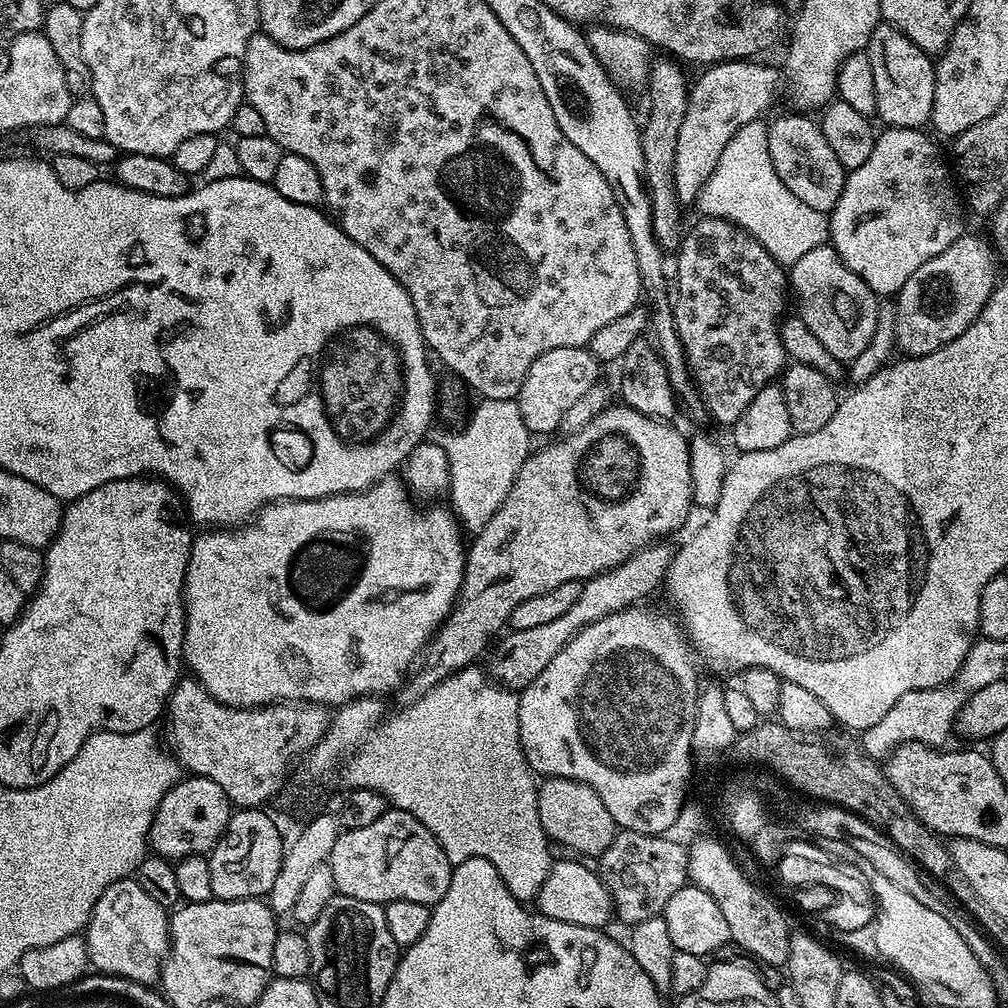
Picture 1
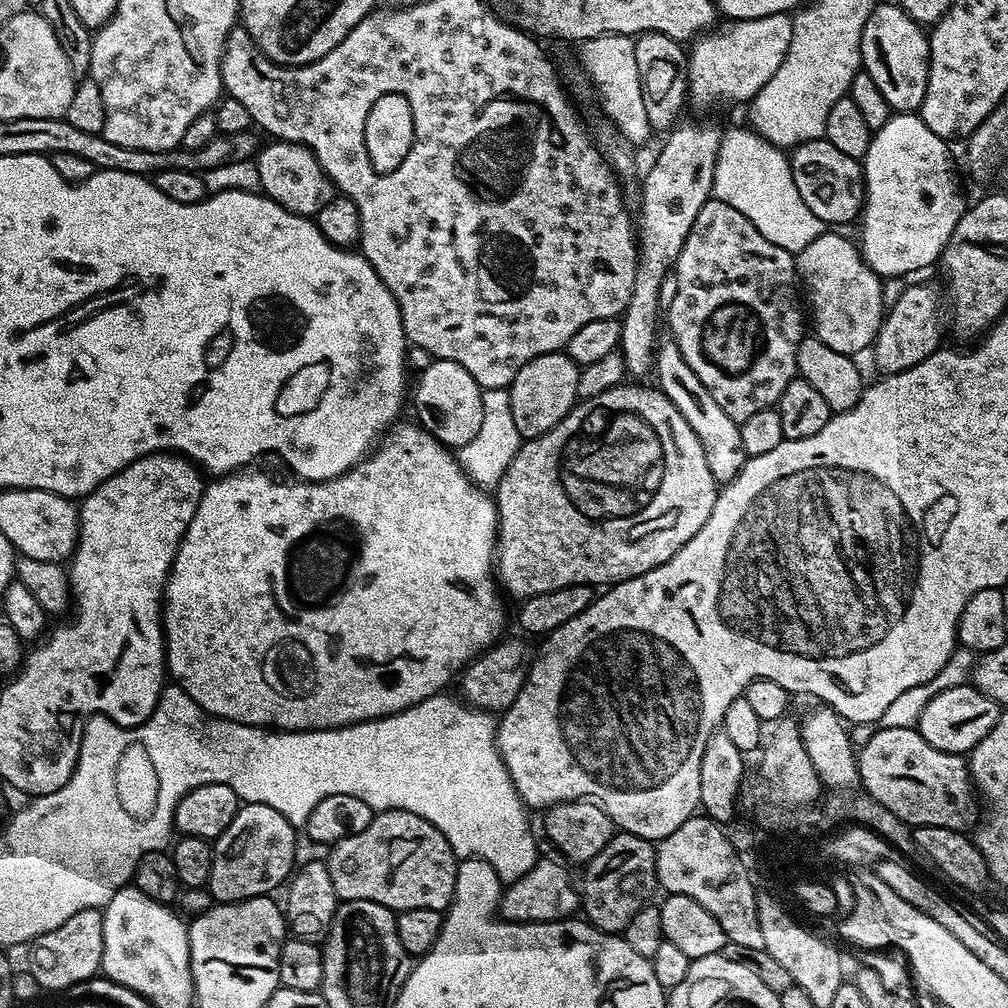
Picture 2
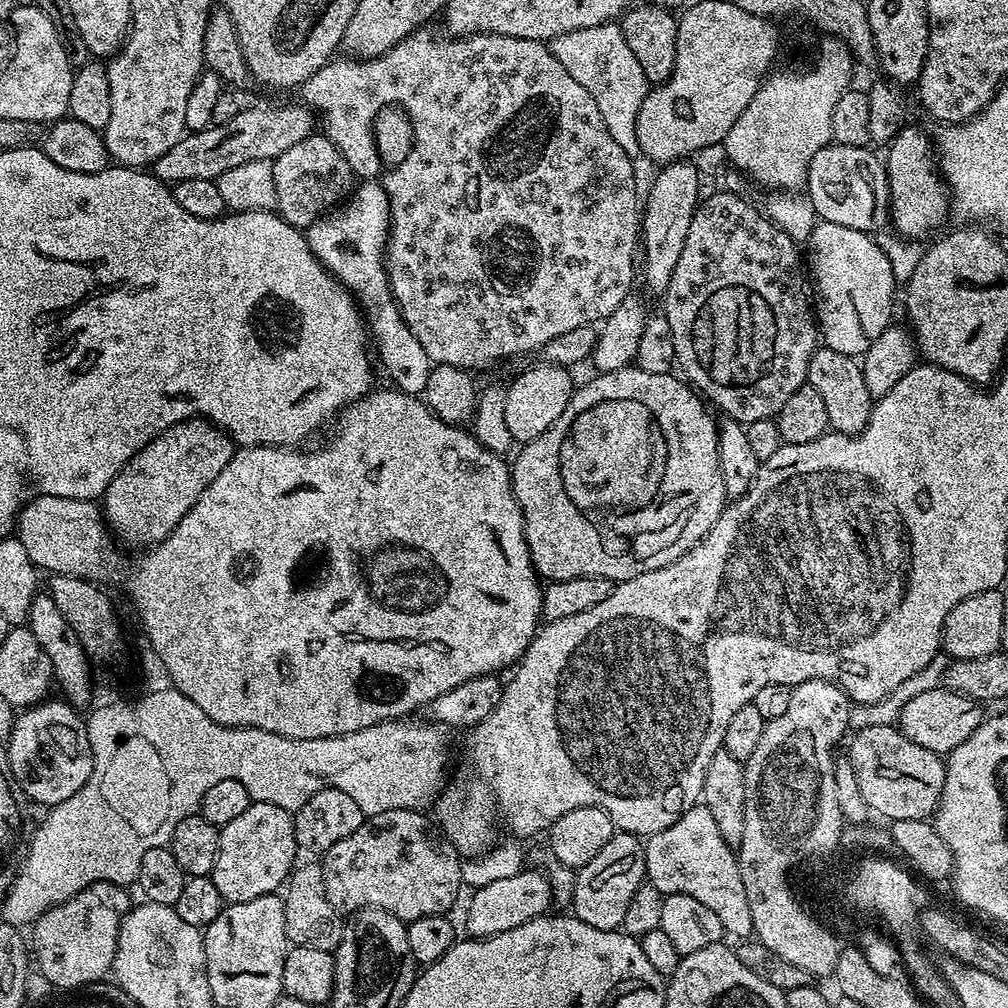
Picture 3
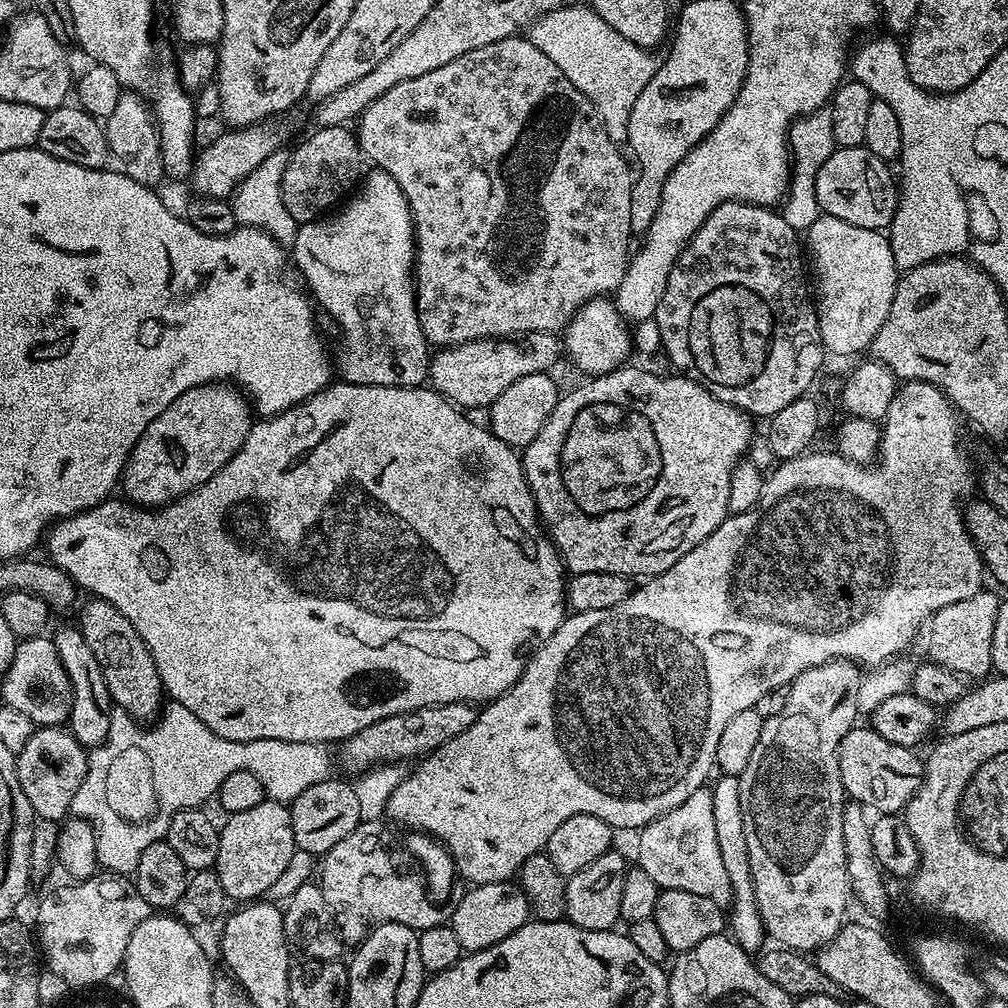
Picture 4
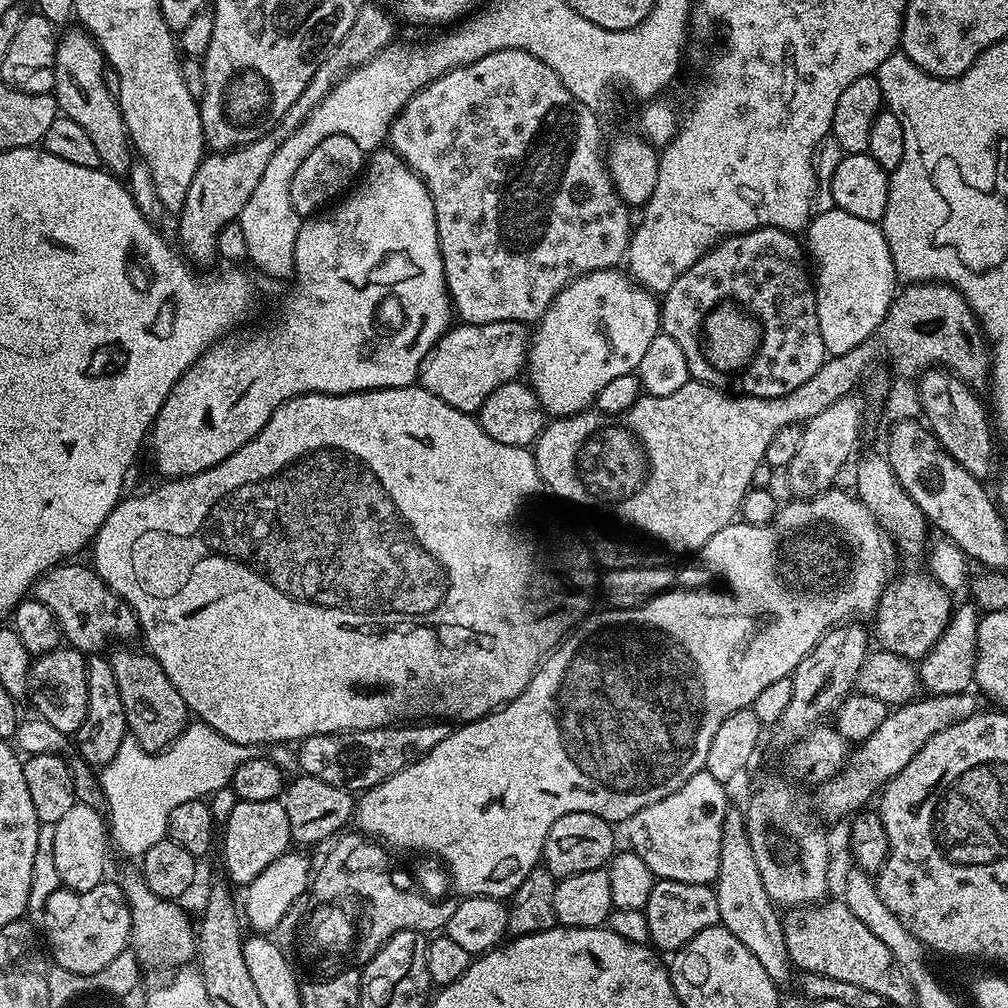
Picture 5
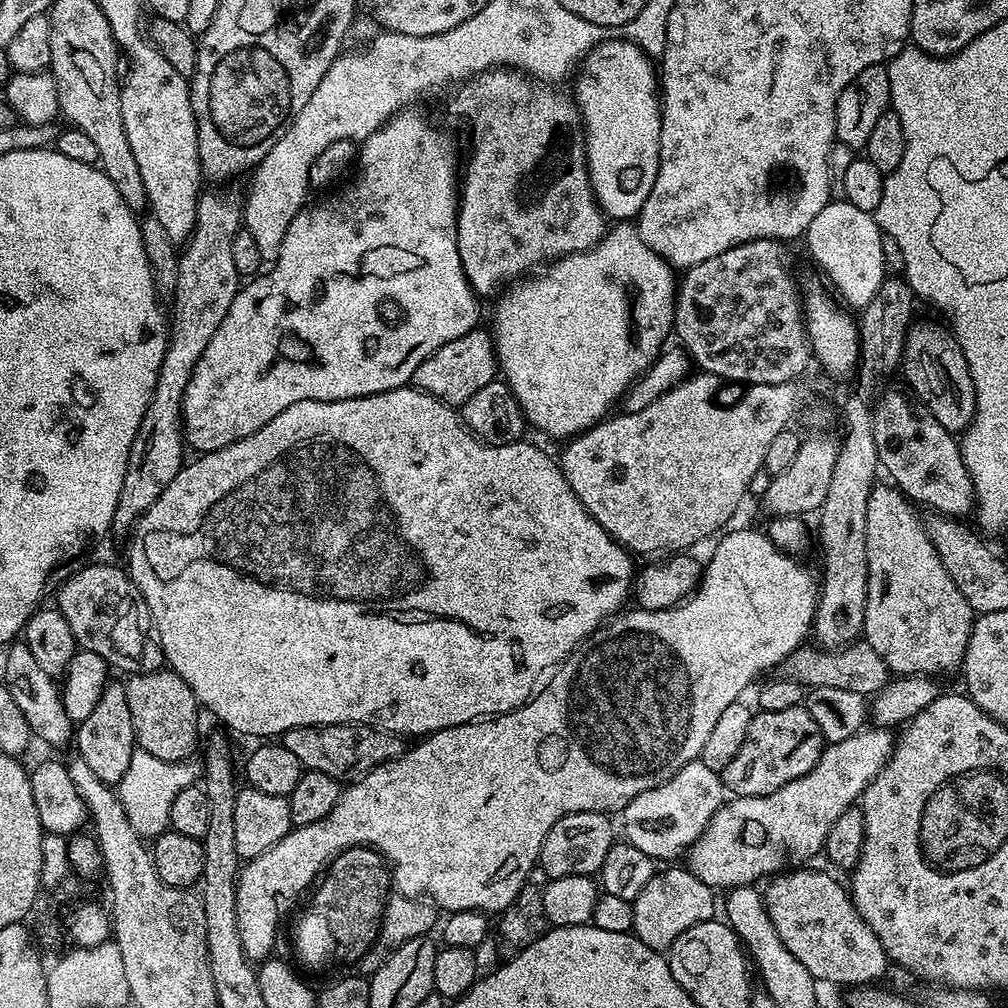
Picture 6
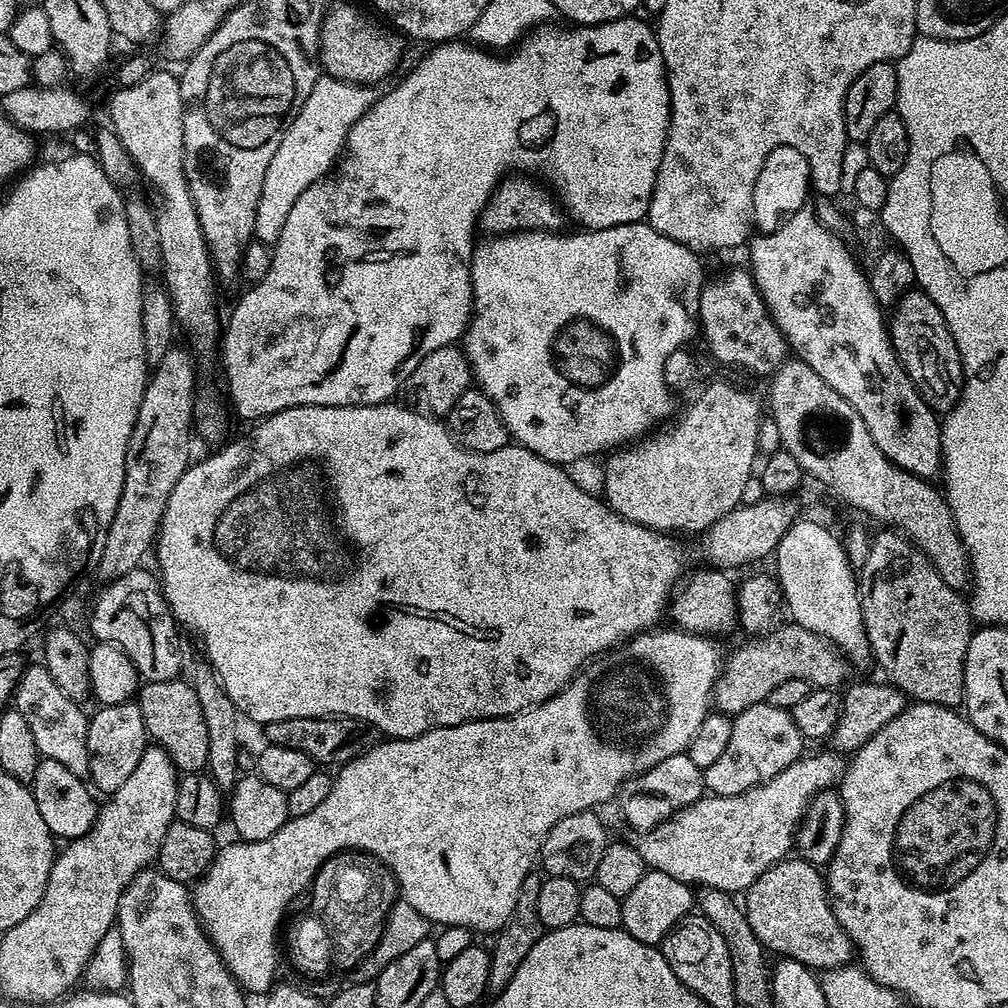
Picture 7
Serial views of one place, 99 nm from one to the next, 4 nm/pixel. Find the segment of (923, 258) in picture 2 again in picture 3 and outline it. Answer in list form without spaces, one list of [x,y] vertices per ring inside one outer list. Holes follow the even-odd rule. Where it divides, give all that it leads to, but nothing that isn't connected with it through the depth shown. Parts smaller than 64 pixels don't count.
[[[906,126],[887,145],[888,202],[890,224],[901,232],[901,237],[928,236],[947,216],[950,216],[950,193],[943,176],[938,171],[934,144],[924,132]]]

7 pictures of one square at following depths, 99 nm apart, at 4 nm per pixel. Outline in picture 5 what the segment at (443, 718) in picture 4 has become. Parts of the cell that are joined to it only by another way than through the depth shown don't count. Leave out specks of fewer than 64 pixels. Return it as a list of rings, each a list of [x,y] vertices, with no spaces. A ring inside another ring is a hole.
[[[428,718],[423,722],[401,722],[386,728],[314,734],[299,741],[294,760],[298,768],[300,764],[299,771],[303,775],[322,778],[322,782],[330,782],[330,786],[344,788],[353,794],[363,794],[378,786],[378,782],[386,782],[386,778],[398,774],[398,770],[406,770],[406,766],[418,762],[418,758],[434,750],[434,746],[443,742],[453,730],[451,723]]]

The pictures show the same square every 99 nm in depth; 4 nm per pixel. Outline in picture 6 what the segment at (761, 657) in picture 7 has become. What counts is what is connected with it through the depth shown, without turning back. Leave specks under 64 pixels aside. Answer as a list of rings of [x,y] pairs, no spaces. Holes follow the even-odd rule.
[[[853,642],[839,650],[821,650],[819,647],[801,646],[790,653],[784,661],[783,671],[791,679],[809,689],[822,686],[834,686],[834,690],[854,690],[854,694],[871,698],[888,685],[890,673],[886,662],[878,658],[878,650],[874,650],[866,642]]]

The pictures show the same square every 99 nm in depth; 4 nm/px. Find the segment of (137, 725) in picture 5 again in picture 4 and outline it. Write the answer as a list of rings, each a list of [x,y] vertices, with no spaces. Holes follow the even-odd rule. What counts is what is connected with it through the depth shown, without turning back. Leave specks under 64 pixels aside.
[[[88,598],[85,602],[78,627],[82,638],[86,638],[86,646],[90,646],[94,658],[98,658],[113,705],[119,711],[130,714],[137,722],[147,721],[144,720],[147,716],[155,717],[165,703],[166,693],[158,666],[154,666],[154,658],[146,642],[142,642],[138,630],[134,630],[132,623],[110,601],[99,598]]]

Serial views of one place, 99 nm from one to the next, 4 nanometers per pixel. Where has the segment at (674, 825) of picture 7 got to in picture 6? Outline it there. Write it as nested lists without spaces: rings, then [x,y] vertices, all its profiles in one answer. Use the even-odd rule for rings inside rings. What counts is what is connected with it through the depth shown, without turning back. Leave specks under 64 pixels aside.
[[[865,727],[842,742],[828,744],[814,770],[802,774],[802,778],[794,778],[794,782],[786,782],[782,790],[765,796],[729,799],[688,849],[688,871],[714,890],[731,890],[755,885],[755,880],[763,881],[779,873],[787,860],[792,863],[789,865],[800,866],[811,861],[808,860],[811,856],[819,857],[826,834],[883,770],[892,756],[893,743],[894,736],[889,729]]]

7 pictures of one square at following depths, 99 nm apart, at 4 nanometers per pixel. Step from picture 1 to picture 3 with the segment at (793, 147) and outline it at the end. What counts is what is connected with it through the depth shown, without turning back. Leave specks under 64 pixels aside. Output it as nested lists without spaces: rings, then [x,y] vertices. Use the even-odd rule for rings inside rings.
[[[833,142],[810,158],[806,195],[820,220],[838,222],[838,226],[850,226],[850,230],[869,234],[889,227],[888,169],[885,161],[881,157],[879,160],[872,151],[871,147],[842,146]]]

